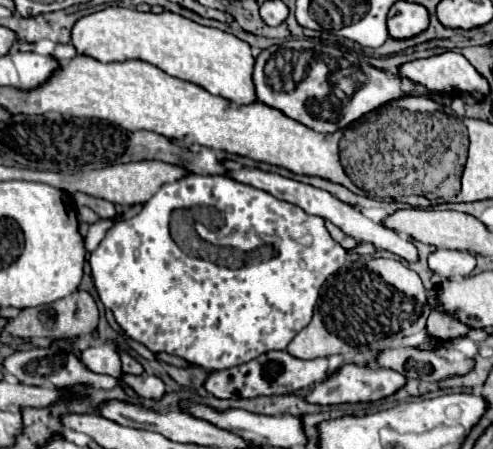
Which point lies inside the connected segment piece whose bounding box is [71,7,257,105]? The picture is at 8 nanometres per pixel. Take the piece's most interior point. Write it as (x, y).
(219, 62)

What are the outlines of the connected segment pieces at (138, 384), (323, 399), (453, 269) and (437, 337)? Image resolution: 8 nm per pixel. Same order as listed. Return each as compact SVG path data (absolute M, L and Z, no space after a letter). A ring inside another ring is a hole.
M121 375L123 383L127 383L137 395L141 397L151 397L151 399L161 399L165 393L165 385L159 377L155 375Z
M343 365L333 377L327 377L325 381L317 383L307 395L305 401L317 403L317 405L337 405L337 403L365 403L365 401L377 401L381 397L387 397L401 389L405 385L405 377L393 369L371 369L361 365Z
M437 249L435 253L429 255L429 267L445 277L453 277L453 275L469 275L475 265L477 259L475 255L471 255L469 251L447 251L447 249Z
M433 311L429 315L427 327L429 327L433 343L441 343L441 341L461 337L461 335L467 333L467 325L463 325L463 323L455 321L451 315L445 315L445 313L439 313L439 311Z

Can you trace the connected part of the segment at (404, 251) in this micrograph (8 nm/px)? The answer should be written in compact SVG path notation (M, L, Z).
M229 169L225 175L231 177L231 179L235 179L235 181L241 181L241 183L253 185L253 187L257 187L257 189L263 189L263 191L271 193L271 195L277 197L277 199L295 203L295 205L299 205L305 213L317 215L317 217L323 217L323 219L331 221L331 223L337 225L343 233L355 237L357 241L369 241L369 243L373 243L375 247L385 249L385 251L391 251L391 253L395 253L395 255L399 255L399 257L403 257L403 259L407 259L407 261L417 261L417 249L415 249L415 245L413 245L411 241L405 241L405 239L401 239L395 231L387 229L387 227L383 227L383 225L373 223L373 221L367 219L363 213L359 213L357 209L353 209L351 205L339 201L337 197L333 197L331 193L327 193L327 191L323 191L323 189L317 189L317 187L299 183L299 181L289 179L289 177L283 177L283 175L279 175L279 173L261 171L261 169Z

